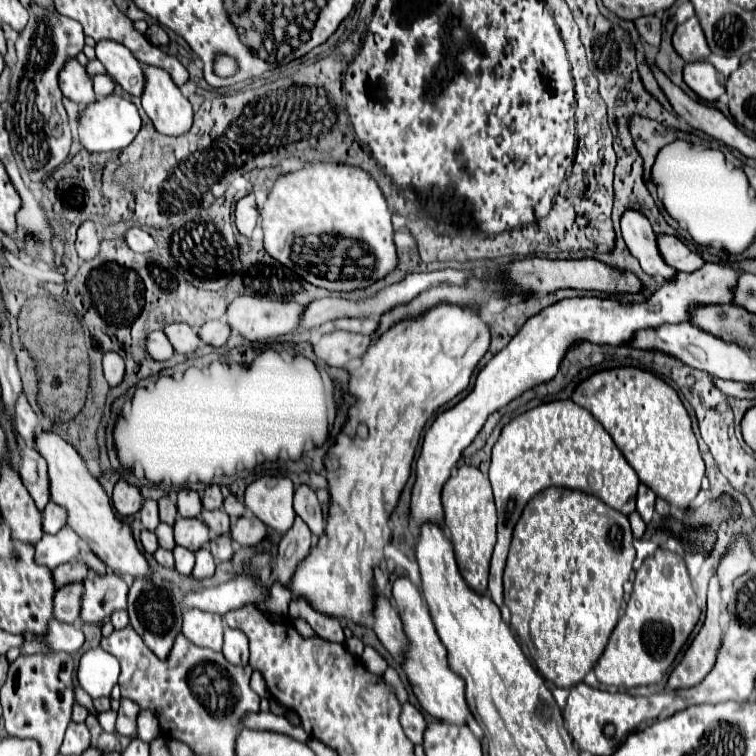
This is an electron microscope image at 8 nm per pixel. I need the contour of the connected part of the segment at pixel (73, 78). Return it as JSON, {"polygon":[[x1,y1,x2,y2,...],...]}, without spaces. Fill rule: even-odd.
{"polygon":[[67,59,67,65,59,71,59,87,63,95,73,99,81,109,95,101,93,81,77,59]]}

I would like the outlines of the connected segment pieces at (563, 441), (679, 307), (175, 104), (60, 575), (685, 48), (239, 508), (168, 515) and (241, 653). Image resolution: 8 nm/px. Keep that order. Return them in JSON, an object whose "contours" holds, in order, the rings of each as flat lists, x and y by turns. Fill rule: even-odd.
{"contours":[[[551,401,511,419,503,427,501,437,493,447,489,481,493,487,499,515,497,545,493,551,489,573,489,593,497,607,501,607,505,621,509,613,503,605,501,577,513,527,519,521,521,511,529,503,529,499,547,487,567,487,595,495,611,509,623,515,631,515,635,509,635,497,639,487,637,473,625,461,611,435,603,429,603,425,599,425,599,421,593,419,589,411,575,405,573,401]],[[673,235,657,237,659,251,663,259,675,267,677,271,693,271,693,273,677,273,675,281,665,281,661,289,657,289,645,303,617,303,613,299,595,299,595,297,575,297,563,299,541,313,527,319,527,323,519,329,519,333,509,341,509,345,499,351,477,375,473,391,459,401,455,407,439,413,431,427,423,437,421,455,417,459,417,477,411,491,411,507,409,519,417,529,425,523,435,523,443,527,443,507,441,507,441,487,451,477,451,469,457,465,463,449,467,449,487,417,497,409,505,407,513,399,521,397,525,391,551,381,563,357,569,349,583,341,591,341,595,345,621,345,635,331,647,327,659,327,663,323,681,323,689,319,691,305,707,305,707,303,731,303,735,295,735,285,743,275,743,269,735,269,723,263,705,263,703,257,691,251]],[[149,65,141,67,147,77,141,101,155,129,163,135,173,135,173,137,187,133,193,123,193,111,189,99,183,97,183,93,171,81,167,71]],[[83,561,63,563,63,565,59,565,59,567,53,569,57,587,73,583,73,581,83,581,83,577,87,577,87,573,89,573,89,569,87,569,87,565,83,565]],[[697,17,677,25,673,33,673,47,685,61,699,61,711,53]],[[227,495,225,497,225,511,231,519,235,517,243,517,245,515,245,505,235,497,235,495]],[[171,497,159,499,159,513,161,513,161,521,163,521,163,523,173,525,175,519,177,519,177,505,175,505,175,499,171,499]],[[225,627,223,655,233,665,247,665,247,661,249,661,249,645,247,645,247,637,243,637,243,633,239,633,239,629]]]}

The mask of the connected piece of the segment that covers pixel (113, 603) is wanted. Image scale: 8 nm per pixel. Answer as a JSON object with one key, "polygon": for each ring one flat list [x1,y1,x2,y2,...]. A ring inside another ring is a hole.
{"polygon":[[91,573,85,581,83,601,81,601,81,621,99,623,109,617,117,609,125,609,127,605,127,583,113,575,97,575]]}

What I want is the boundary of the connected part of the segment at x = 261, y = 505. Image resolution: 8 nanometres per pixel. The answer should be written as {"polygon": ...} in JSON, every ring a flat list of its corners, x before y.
{"polygon":[[261,477,245,491,245,505,267,527,285,533,295,519,293,509,295,487,289,477]]}

